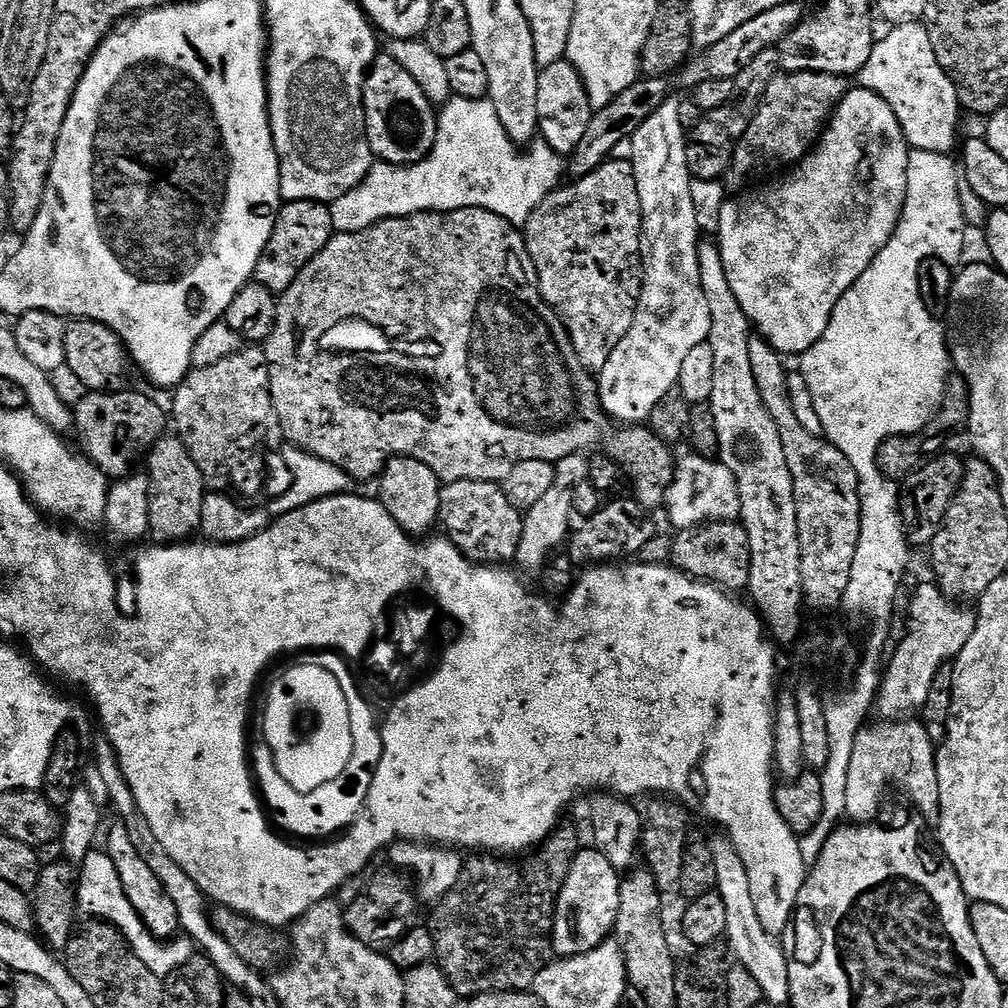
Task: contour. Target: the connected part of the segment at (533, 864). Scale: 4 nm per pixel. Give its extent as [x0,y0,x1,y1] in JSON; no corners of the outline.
[426,827,582,998]

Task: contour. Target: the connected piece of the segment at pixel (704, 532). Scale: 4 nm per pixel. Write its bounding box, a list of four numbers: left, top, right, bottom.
[671,522,752,590]

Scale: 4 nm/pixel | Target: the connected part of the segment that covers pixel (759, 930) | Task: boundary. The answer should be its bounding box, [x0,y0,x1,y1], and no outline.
[711,838,790,1005]

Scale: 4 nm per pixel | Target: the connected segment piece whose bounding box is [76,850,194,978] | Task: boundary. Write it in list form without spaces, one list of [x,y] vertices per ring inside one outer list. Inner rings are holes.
[[[94,850],[78,868],[78,883],[76,886],[76,906],[85,917],[107,920],[108,923],[119,928],[128,940],[128,945],[158,974],[161,978],[167,978],[182,967],[194,954],[194,945],[187,938],[176,938],[171,942],[161,942],[152,935],[140,921],[140,915],[134,910],[122,890],[122,882],[118,878],[118,870],[114,870],[114,862],[110,862],[107,851]]]

